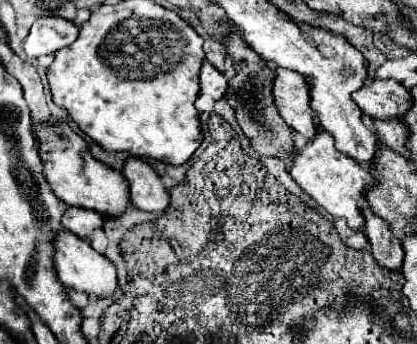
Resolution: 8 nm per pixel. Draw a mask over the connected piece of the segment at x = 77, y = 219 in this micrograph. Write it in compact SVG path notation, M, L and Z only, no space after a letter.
M70 206L62 216L62 226L66 230L70 230L72 234L80 236L82 240L88 240L94 230L104 226L104 218L98 212L90 212L90 210Z

